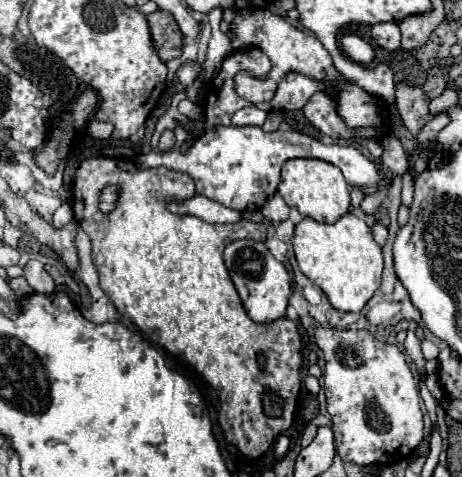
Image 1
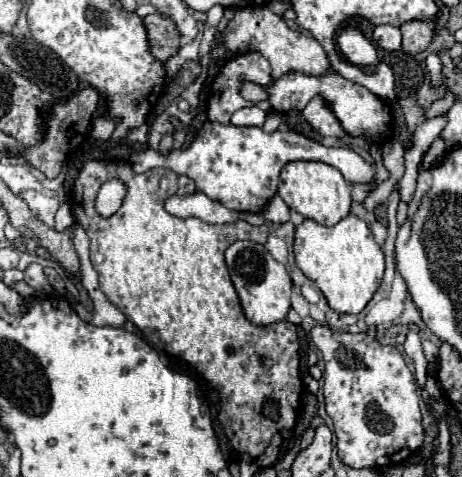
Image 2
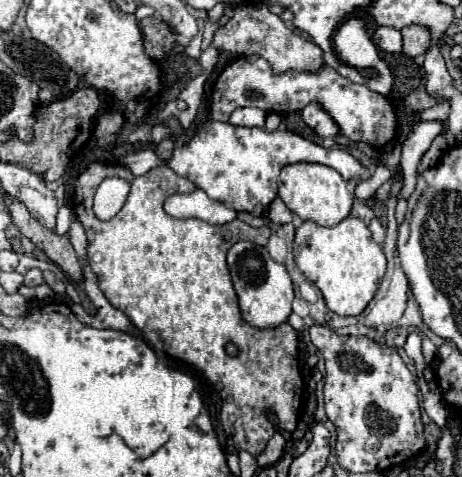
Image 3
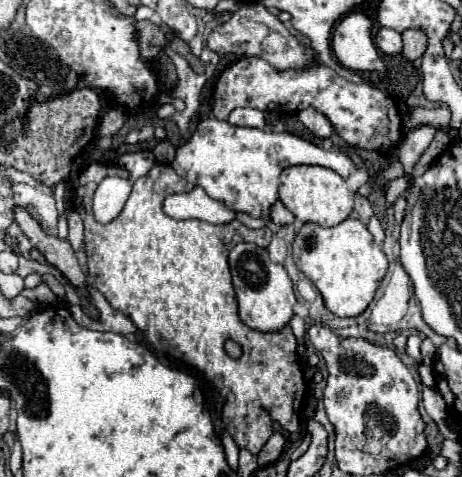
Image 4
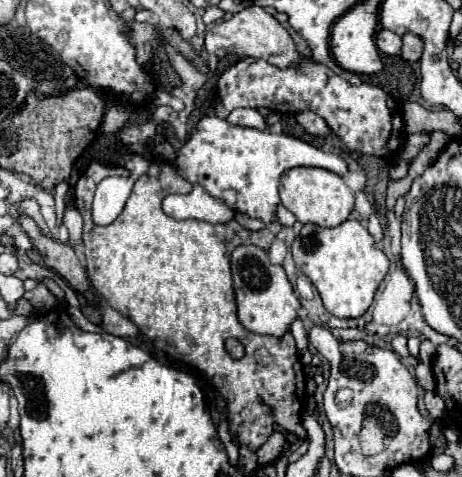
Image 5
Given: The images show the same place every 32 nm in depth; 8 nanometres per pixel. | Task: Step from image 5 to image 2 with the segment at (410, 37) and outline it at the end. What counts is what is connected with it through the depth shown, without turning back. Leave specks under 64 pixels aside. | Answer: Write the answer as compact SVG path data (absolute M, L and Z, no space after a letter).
M408 22L400 30L402 30L402 50L406 54L416 56L430 46L434 24L432 22Z

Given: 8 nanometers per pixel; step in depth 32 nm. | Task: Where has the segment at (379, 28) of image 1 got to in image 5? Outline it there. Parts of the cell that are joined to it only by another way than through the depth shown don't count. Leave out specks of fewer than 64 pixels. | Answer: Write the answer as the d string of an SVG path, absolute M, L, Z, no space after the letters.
M382 28L382 30L376 34L376 46L378 46L380 52L384 52L384 54L388 54L388 56L396 56L396 54L400 52L402 38L396 36L394 32Z

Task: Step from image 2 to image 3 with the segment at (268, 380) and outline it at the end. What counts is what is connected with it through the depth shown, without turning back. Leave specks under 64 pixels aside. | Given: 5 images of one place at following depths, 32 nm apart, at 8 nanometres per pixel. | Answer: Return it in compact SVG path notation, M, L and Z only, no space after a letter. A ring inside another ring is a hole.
M90 164L90 166L78 176L78 186L76 186L76 196L74 196L74 212L76 212L76 216L80 218L80 222L84 224L84 228L86 228L86 236L88 236L88 264L90 264L92 272L98 274L98 288L104 292L104 296L108 298L108 302L110 302L114 308L122 310L122 312L132 320L132 324L144 334L144 338L152 344L152 348L156 348L156 350L160 350L160 352L166 352L166 354L170 354L170 356L174 356L174 358L178 358L178 360L184 360L184 362L188 362L188 364L192 364L194 368L198 368L198 370L218 388L218 392L220 392L220 396L222 396L222 402L224 402L224 404L222 404L222 412L220 412L220 422L222 422L222 426L224 426L224 432L232 438L232 442L234 442L234 446L236 446L238 450L246 450L246 452L250 452L252 456L258 456L258 454L264 450L264 446L266 446L266 442L270 440L270 436L276 432L276 428L280 428L280 430L290 430L290 432L296 430L296 424L298 424L298 408L300 408L300 400L302 400L302 394L304 394L304 380L302 380L300 370L298 370L298 336L296 336L294 328L292 328L288 322L282 324L282 326L278 326L278 328L272 328L272 330L260 330L260 328L248 326L248 324L242 320L240 308L238 308L238 298L236 298L236 292L234 292L234 288L232 288L230 272L228 272L228 266L226 266L226 252L228 252L228 248L230 248L234 242L238 242L238 240L242 240L242 238L244 238L244 240L250 240L250 242L260 242L260 246L266 246L268 240L270 240L272 230L270 230L268 226L252 228L252 226L244 224L244 222L240 222L240 220L234 220L234 222L230 222L230 224L226 224L226 226L212 226L212 224L208 224L208 222L194 220L194 218L192 218L192 220L178 220L178 218L168 216L168 214L162 210L162 204L164 204L164 200L166 200L170 194L184 194L184 192L192 192L192 190L194 190L194 184L192 184L190 180L178 176L176 172L172 172L168 166L158 166L158 168L152 168L152 170L150 170L148 174L144 174L144 176L132 178L130 170L124 168L124 166ZM106 176L126 178L132 188L130 188L130 196L128 196L124 208L118 212L118 216L114 216L110 222L100 222L100 220L96 220L96 216L94 216L93 198L98 184L100 184ZM226 342L234 342L234 344L240 348L240 354L238 354L236 358L232 358L232 356L226 354L226 350L224 350Z

